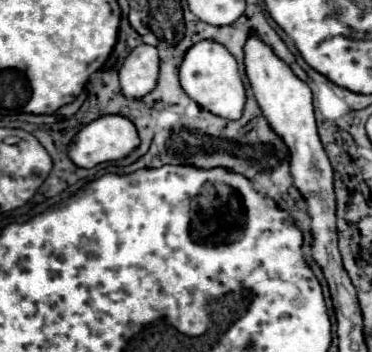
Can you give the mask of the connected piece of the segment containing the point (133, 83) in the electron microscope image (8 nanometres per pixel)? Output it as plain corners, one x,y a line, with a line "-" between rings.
138,45
120,67
120,89
128,99
142,99
158,81
158,51
152,45

